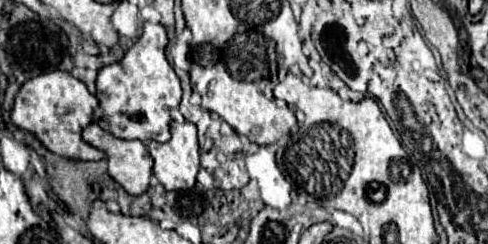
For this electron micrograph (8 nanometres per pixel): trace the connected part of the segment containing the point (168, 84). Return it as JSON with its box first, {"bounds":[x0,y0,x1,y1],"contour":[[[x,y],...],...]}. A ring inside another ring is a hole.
{"bounds":[97,22,181,142],"contour":[[[143,22],[141,38],[125,52],[123,60],[109,64],[99,70],[97,76],[97,98],[99,98],[99,120],[97,124],[107,130],[109,134],[123,138],[123,140],[155,140],[155,142],[169,142],[171,138],[171,108],[177,108],[181,102],[181,84],[179,76],[175,74],[173,66],[165,58],[167,46],[167,32],[161,24]]]}

